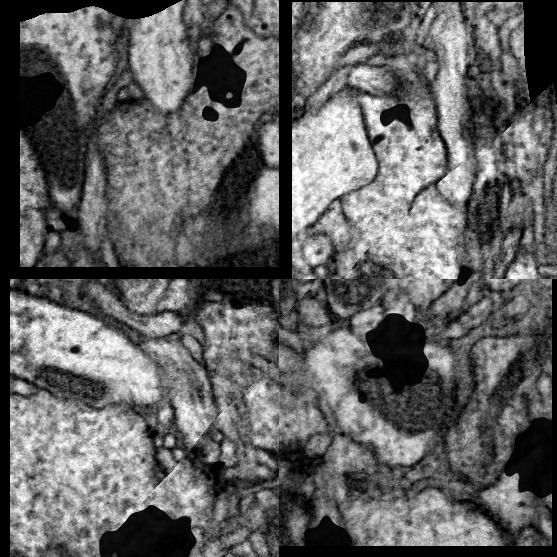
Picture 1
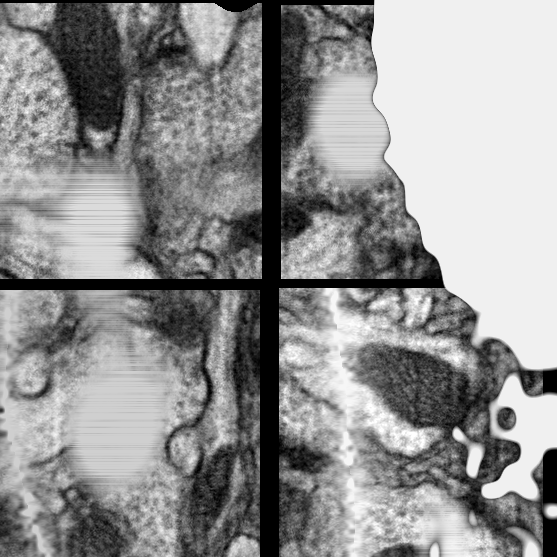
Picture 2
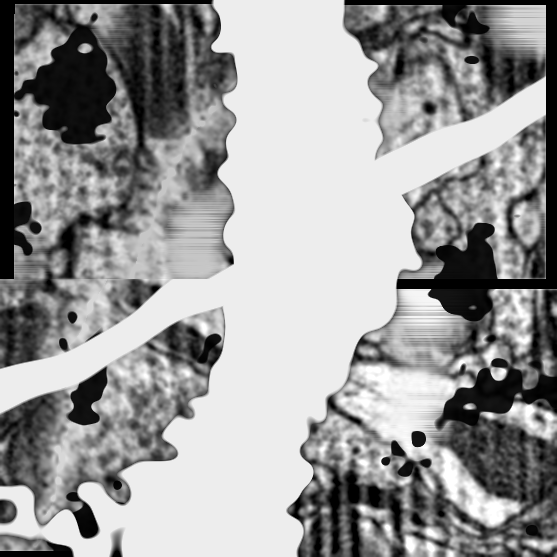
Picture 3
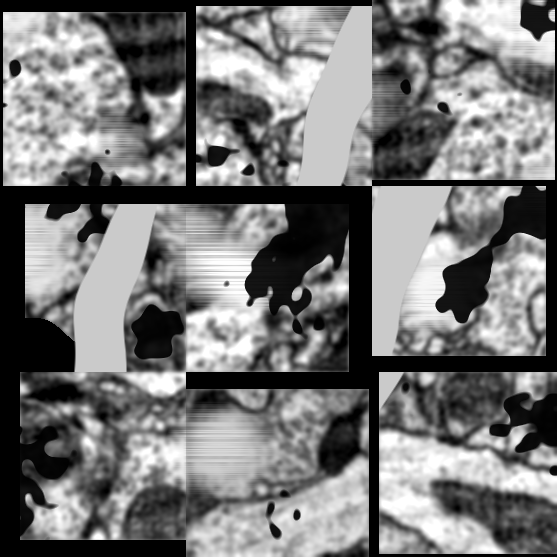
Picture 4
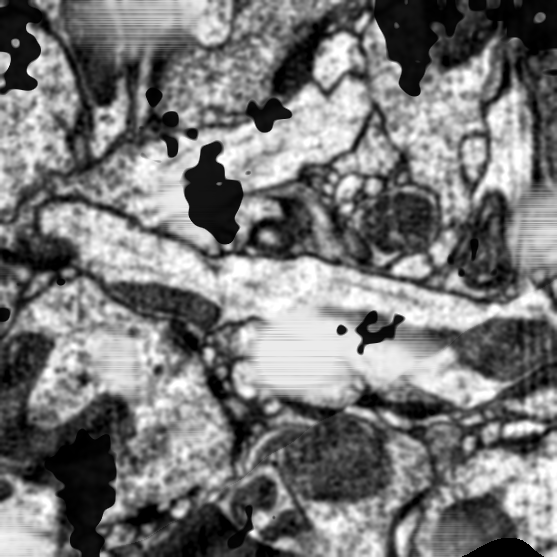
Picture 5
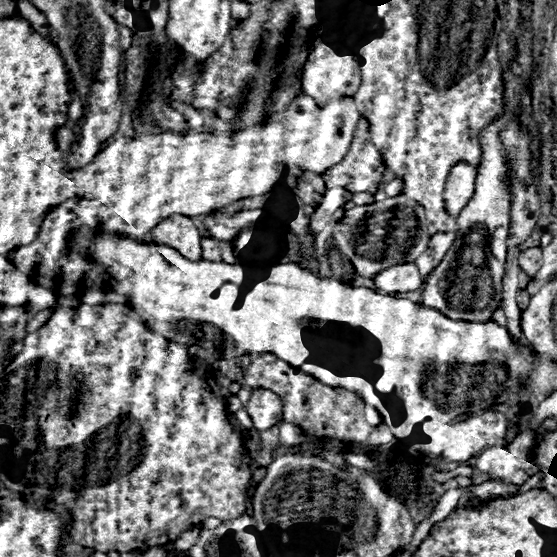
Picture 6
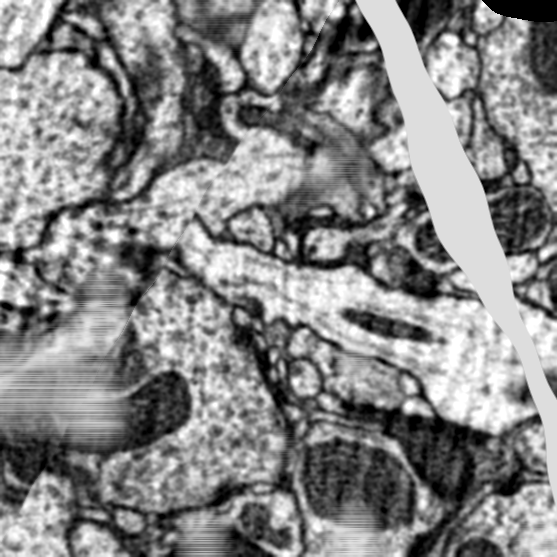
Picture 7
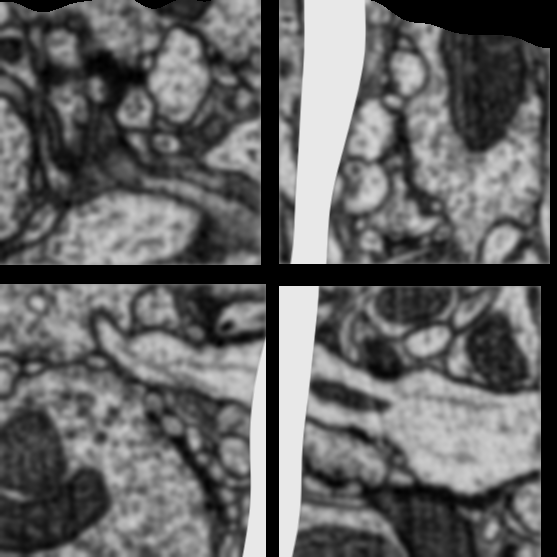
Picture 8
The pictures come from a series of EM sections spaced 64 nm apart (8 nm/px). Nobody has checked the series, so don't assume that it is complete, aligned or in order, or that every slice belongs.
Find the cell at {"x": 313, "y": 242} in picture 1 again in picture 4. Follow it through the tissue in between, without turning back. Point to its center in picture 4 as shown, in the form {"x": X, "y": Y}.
{"x": 421, "y": 339}

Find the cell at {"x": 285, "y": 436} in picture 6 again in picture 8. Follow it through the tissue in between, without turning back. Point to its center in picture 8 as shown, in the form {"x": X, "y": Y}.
{"x": 312, "y": 483}

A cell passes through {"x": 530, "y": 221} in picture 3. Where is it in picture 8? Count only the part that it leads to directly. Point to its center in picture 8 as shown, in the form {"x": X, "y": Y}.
{"x": 505, "y": 239}

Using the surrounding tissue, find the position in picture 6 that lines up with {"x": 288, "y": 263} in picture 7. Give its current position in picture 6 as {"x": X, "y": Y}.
{"x": 218, "y": 266}

